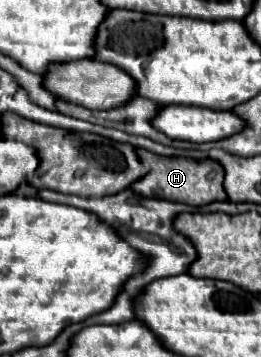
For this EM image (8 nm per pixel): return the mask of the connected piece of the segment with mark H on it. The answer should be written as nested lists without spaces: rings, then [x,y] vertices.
[[[141,150],[141,158],[147,158],[149,164],[149,174],[143,176],[141,180],[133,182],[129,188],[145,198],[165,198],[165,200],[175,200],[191,206],[203,206],[213,200],[225,200],[225,190],[221,186],[223,180],[223,170],[219,162],[215,160],[191,160],[191,158],[163,158],[163,156],[153,156],[145,150]]]

